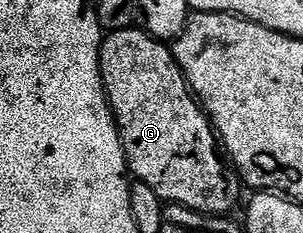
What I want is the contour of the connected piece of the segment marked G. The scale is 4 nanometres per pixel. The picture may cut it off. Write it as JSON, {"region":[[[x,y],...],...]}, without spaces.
{"region":[[[142,27],[126,28],[104,35],[99,46],[99,69],[103,75],[107,103],[115,116],[115,125],[119,128],[119,137],[127,155],[130,175],[152,188],[164,205],[204,212],[207,216],[231,214],[239,200],[239,174],[221,151],[217,133],[193,95],[187,77],[175,60],[174,51],[164,41],[154,40]]]}

